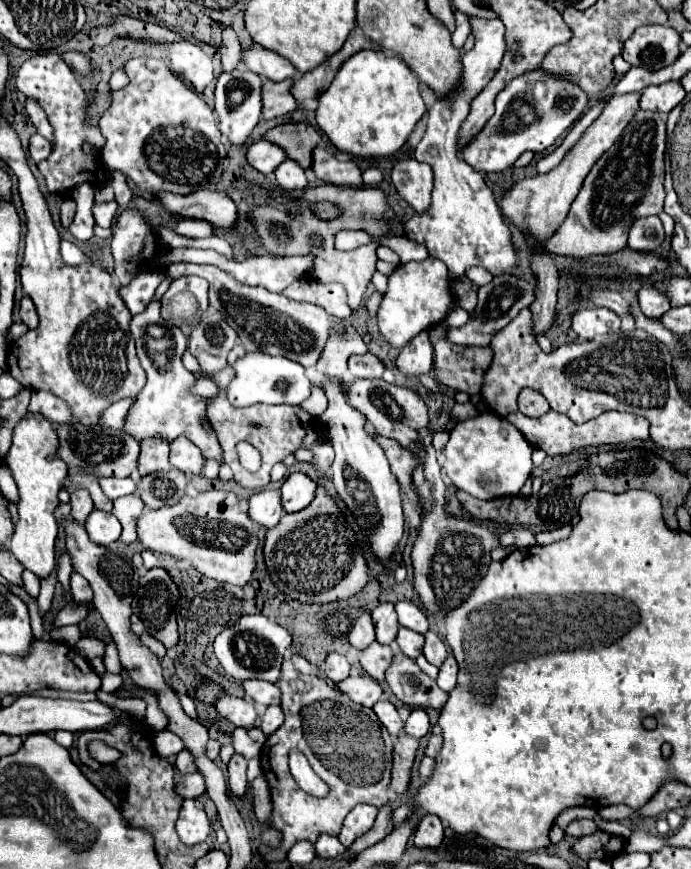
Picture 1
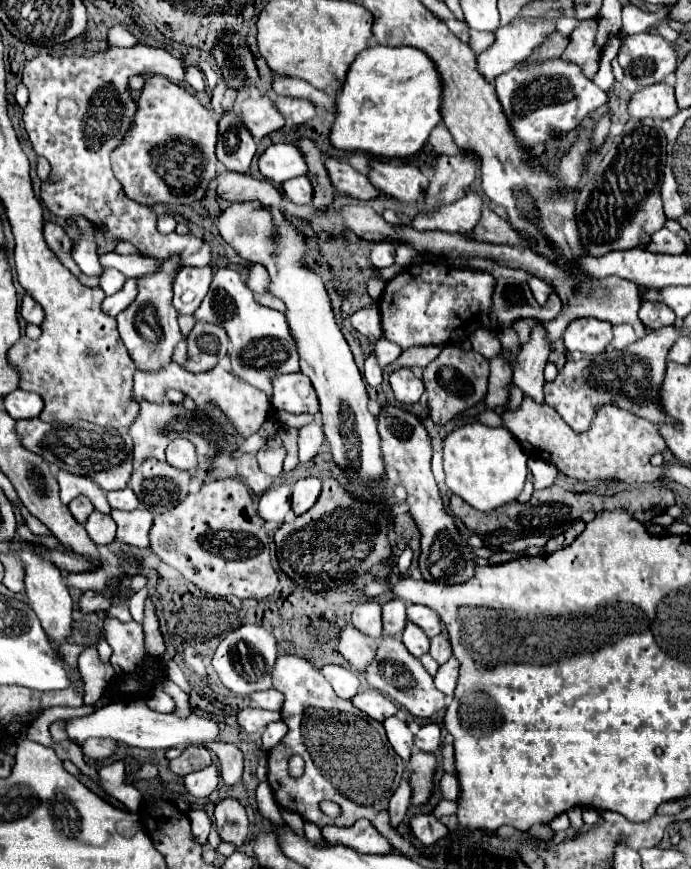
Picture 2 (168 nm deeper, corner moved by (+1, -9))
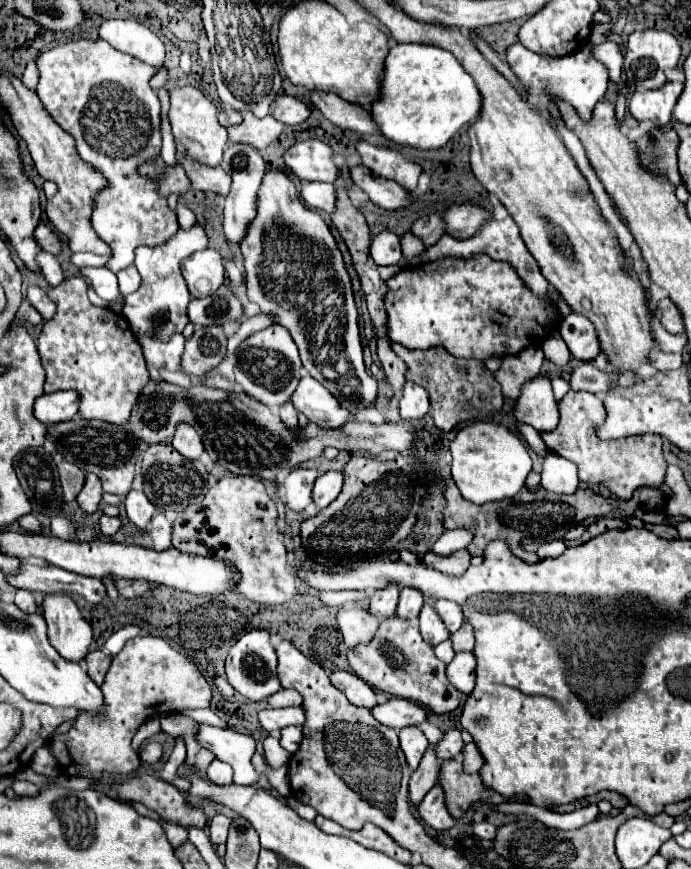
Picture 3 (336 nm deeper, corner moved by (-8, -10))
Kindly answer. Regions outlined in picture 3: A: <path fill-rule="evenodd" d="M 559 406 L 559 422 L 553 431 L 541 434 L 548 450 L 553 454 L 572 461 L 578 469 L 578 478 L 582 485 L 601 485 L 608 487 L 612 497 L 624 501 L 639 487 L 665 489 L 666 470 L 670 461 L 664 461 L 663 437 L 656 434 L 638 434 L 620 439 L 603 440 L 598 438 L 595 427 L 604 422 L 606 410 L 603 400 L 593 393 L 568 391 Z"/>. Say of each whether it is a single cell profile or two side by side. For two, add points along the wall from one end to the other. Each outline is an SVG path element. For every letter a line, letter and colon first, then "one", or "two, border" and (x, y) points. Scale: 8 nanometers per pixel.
A: one

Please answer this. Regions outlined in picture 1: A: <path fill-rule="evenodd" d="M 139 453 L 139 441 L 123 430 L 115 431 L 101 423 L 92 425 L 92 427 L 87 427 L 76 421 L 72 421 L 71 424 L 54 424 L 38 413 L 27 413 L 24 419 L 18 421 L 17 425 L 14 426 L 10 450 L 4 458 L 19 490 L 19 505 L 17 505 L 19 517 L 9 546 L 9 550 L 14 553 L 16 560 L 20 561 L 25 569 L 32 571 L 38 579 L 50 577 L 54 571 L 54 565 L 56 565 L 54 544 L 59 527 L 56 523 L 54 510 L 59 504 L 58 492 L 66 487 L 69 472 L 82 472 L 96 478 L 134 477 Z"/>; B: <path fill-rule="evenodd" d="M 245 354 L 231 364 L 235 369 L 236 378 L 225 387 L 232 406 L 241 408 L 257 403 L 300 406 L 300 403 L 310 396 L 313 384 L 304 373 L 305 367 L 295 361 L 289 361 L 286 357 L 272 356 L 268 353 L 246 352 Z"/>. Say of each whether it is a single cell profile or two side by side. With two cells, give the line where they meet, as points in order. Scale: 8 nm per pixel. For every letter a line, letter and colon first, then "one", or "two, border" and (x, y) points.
A: two, border (57, 424), (54, 427), (57, 442), (56, 451), (70, 470)
B: one

